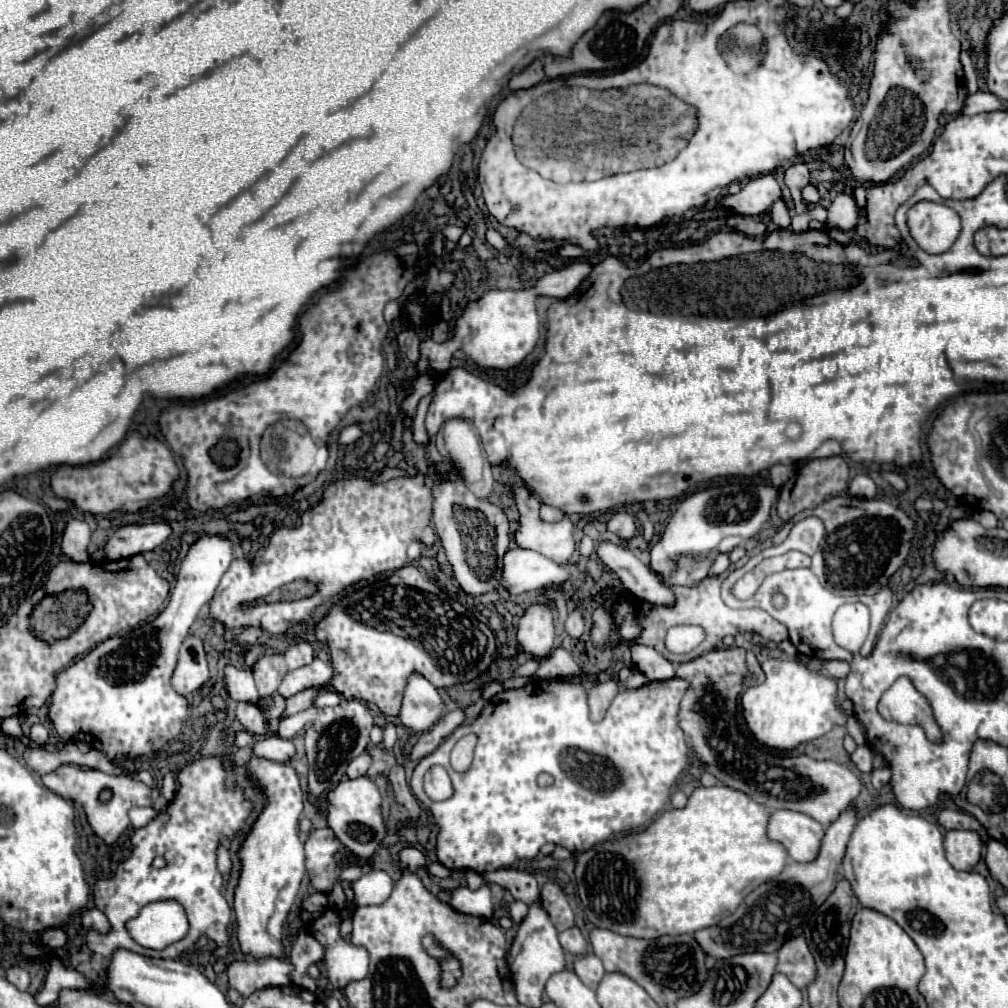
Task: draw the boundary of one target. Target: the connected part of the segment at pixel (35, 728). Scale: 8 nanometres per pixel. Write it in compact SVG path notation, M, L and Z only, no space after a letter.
M33 724L33 726L31 726L31 734L29 734L29 738L31 738L35 744L45 746L47 740L49 740L49 732L45 730L43 724Z

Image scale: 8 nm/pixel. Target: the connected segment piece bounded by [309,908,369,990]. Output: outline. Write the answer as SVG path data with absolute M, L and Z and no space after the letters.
M327 908L321 916L317 916L317 918L311 920L309 930L311 930L313 938L325 950L323 970L325 970L327 980L333 984L333 988L343 990L349 982L363 980L367 976L367 970L369 970L369 952L363 946L355 946L353 942L349 942L347 938L343 938L341 932L339 932L339 926L341 926L341 914L337 910L333 910L333 908Z

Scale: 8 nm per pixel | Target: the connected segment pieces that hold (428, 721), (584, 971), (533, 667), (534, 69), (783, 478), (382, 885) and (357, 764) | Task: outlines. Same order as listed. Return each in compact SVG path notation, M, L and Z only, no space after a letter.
M413 672L403 690L403 704L399 712L403 726L415 732L425 732L439 720L443 708L445 702L437 688L423 674Z
M595 954L577 956L575 962L573 962L573 970L581 978L581 982L585 986L589 986L591 990L595 990L597 982L601 982L601 978L605 976L605 968L603 968L601 960Z
M529 658L525 664L521 664L521 666L513 672L513 678L533 678L539 666L541 666L541 662L539 662L537 658Z
M537 58L537 60L531 62L523 72L515 74L515 76L509 80L509 88L511 88L511 90L531 88L531 86L539 84L543 78L545 78L545 72L543 72L543 66L541 66L541 58Z
M775 464L775 466L769 470L771 484L773 484L773 486L783 486L795 472L797 472L797 464Z
M369 870L359 880L351 882L355 904L357 906L369 906L369 904L381 904L389 898L393 890L393 880L383 870Z
M363 752L363 754L359 754L357 758L353 758L351 762L349 762L349 768L347 768L347 776L349 778L357 778L357 776L363 776L363 774L367 774L367 770L369 770L369 766L371 766L371 754L369 752Z

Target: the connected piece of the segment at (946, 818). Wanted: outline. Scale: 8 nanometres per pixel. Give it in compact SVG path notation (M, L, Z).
M943 808L939 812L939 824L945 828L945 830L971 830L971 832L977 832L985 842L989 840L989 836L985 834L985 828L975 820L971 818L967 812L961 812L961 810L947 810Z

